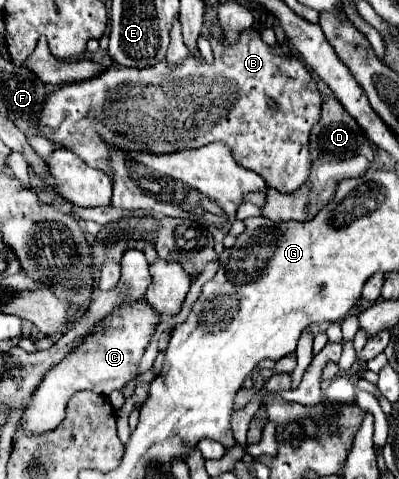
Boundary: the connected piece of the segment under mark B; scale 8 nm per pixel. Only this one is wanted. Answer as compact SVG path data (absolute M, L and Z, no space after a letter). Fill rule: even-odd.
M218 21L212 25L210 33L210 43L214 51L212 65L208 65L204 59L188 57L184 63L180 63L180 67L168 67L166 63L158 63L156 67L146 69L110 67L96 79L62 85L58 91L48 95L48 103L44 103L44 115L40 115L42 135L74 151L90 167L102 171L108 171L110 147L168 153L196 149L212 141L220 141L232 151L236 163L262 175L270 187L276 187L284 193L298 189L310 173L308 137L312 125L320 119L322 105L322 97L318 93L312 73L304 67L304 63L298 57L284 57L280 45L268 47L254 29L244 31L238 43L234 43L232 47L222 47L218 43ZM270 99L278 103L276 111L268 109Z

